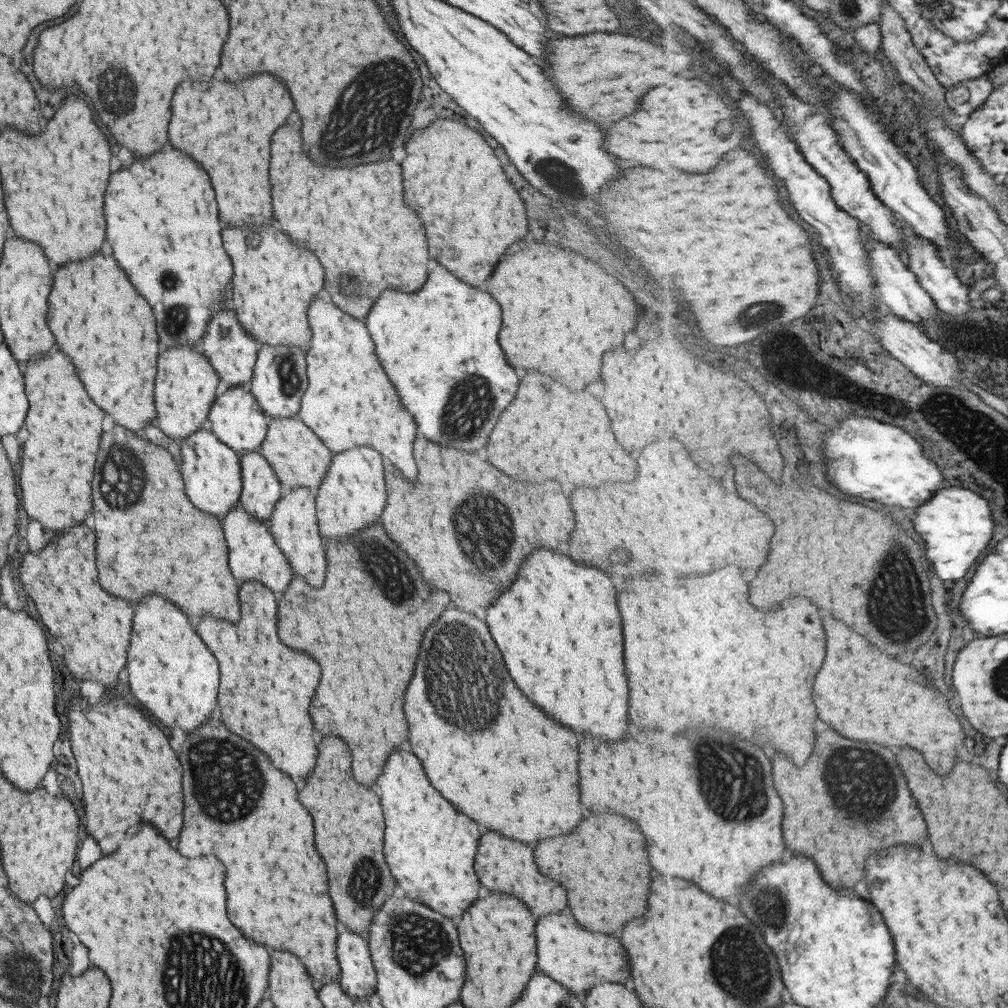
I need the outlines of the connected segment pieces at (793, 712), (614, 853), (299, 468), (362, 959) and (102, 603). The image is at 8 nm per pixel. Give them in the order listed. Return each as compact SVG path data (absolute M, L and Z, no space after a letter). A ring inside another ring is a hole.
M729 566L719 572L713 572L709 576L697 576L697 578L675 578L665 576L665 574L653 574L637 582L629 582L623 592L617 596L617 610L621 616L621 626L623 626L623 662L625 662L625 674L627 674L627 686L629 686L629 720L639 728L639 730L665 730L665 732L687 732L691 728L701 728L701 726L711 726L719 728L725 732L731 732L735 736L741 736L745 740L751 740L759 746L771 746L789 758L797 766L803 766L813 750L815 750L815 722L817 722L817 706L811 700L813 698L813 684L815 676L823 668L825 652L827 652L827 634L819 616L819 608L813 606L807 598L793 598L787 600L787 604L781 606L777 612L761 612L749 602L749 584L743 578L741 568Z
M591 814L581 826L577 826L577 830L579 830L581 834L579 834L579 832L571 832L569 838L567 838L567 836L559 836L559 838L549 838L549 840L539 842L537 848L533 850L533 856L537 856L537 858L535 858L535 864L537 864L537 870L539 870L545 878L551 878L551 880L555 880L555 882L559 882L559 884L563 886L563 890L567 892L567 904L569 904L569 908L571 908L573 918L575 918L577 924L581 924L581 926L583 926L585 930L589 930L589 932L605 932L605 934L611 934L611 932L615 932L617 928L621 928L625 922L629 922L629 920L633 920L635 916L641 916L641 914L645 912L647 892L649 892L649 864L647 864L645 840L643 840L643 834L639 832L639 828L637 828L631 820L625 820L623 816L617 816L617 814L603 814L603 816ZM583 832L587 832L587 842L583 842L585 850L583 850L583 846L579 846L579 836L585 838Z
M297 414L289 418L269 418L262 445L257 451L271 465L275 478L280 481L280 486L284 491L295 490L298 486L308 488L311 492L317 490L333 455L326 446L323 446L315 433L300 421Z
M341 930L337 934L338 985L347 996L362 998L375 992L376 974L370 959L368 941L358 934Z
M73 526L67 534L49 540L49 546L39 554L27 554L17 578L27 596L35 602L39 620L47 632L63 646L63 662L71 678L113 686L119 670L125 666L133 608L129 602L113 598L99 588L93 550L93 532L87 526Z

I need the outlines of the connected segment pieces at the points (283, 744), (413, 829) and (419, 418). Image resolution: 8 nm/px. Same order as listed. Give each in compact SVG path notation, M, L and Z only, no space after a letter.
M253 580L243 581L239 602L241 620L251 622L237 622L231 626L223 620L203 618L197 626L197 636L219 664L217 700L223 716L221 722L229 732L241 736L269 756L277 770L301 782L311 774L317 756L307 708L319 682L319 666L315 666L311 656L279 644L275 632L277 604L275 596L265 586Z
M397 750L389 756L387 764L383 766L383 772L377 778L377 786L381 790L381 808L385 818L385 834L383 834L383 854L385 862L397 882L397 886L403 890L403 894L419 904L429 906L431 910L443 914L445 918L457 918L463 914L463 910L477 898L479 882L473 872L473 858L475 848L479 840L477 826L457 810L453 810L451 804L447 804L435 788L429 786L419 760L405 750Z
M437 266L419 292L403 294L399 290L383 290L383 296L375 300L367 314L365 326L379 364L395 386L403 408L413 416L417 432L429 442L465 452L477 452L477 448L485 446L499 414L513 400L517 390L517 376L497 346L501 326L497 302L493 302L487 292L459 282L451 272Z

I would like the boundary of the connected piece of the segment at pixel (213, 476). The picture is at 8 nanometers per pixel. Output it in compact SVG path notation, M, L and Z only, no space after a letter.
M208 427L200 428L181 439L179 454L178 468L185 484L185 496L197 510L217 516L221 522L225 514L238 504L240 497L242 484L238 454L233 453Z

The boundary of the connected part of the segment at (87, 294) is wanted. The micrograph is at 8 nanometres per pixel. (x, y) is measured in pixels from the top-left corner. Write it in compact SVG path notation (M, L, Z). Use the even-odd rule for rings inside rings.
M95 254L83 262L71 262L59 268L55 272L47 304L47 326L55 338L55 346L69 356L91 402L111 416L115 424L139 434L156 417L151 390L157 372L155 362L159 348L151 308L135 294L115 260L105 254Z

